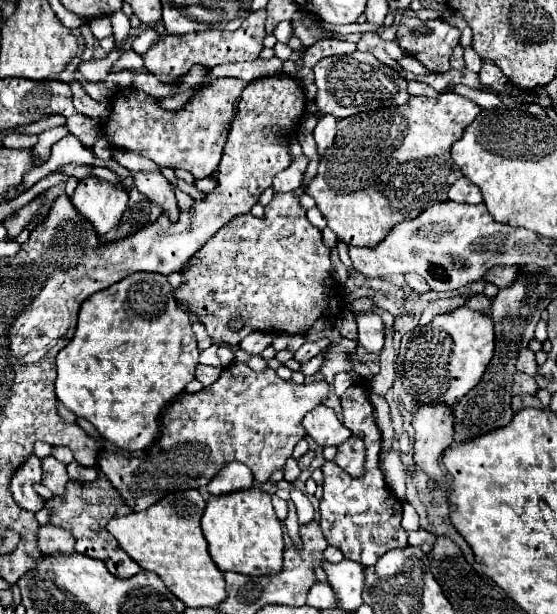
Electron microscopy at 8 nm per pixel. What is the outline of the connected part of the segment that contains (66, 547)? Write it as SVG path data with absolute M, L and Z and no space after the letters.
M51 523L39 529L39 549L43 555L53 555L53 553L73 553L75 551L75 537Z

